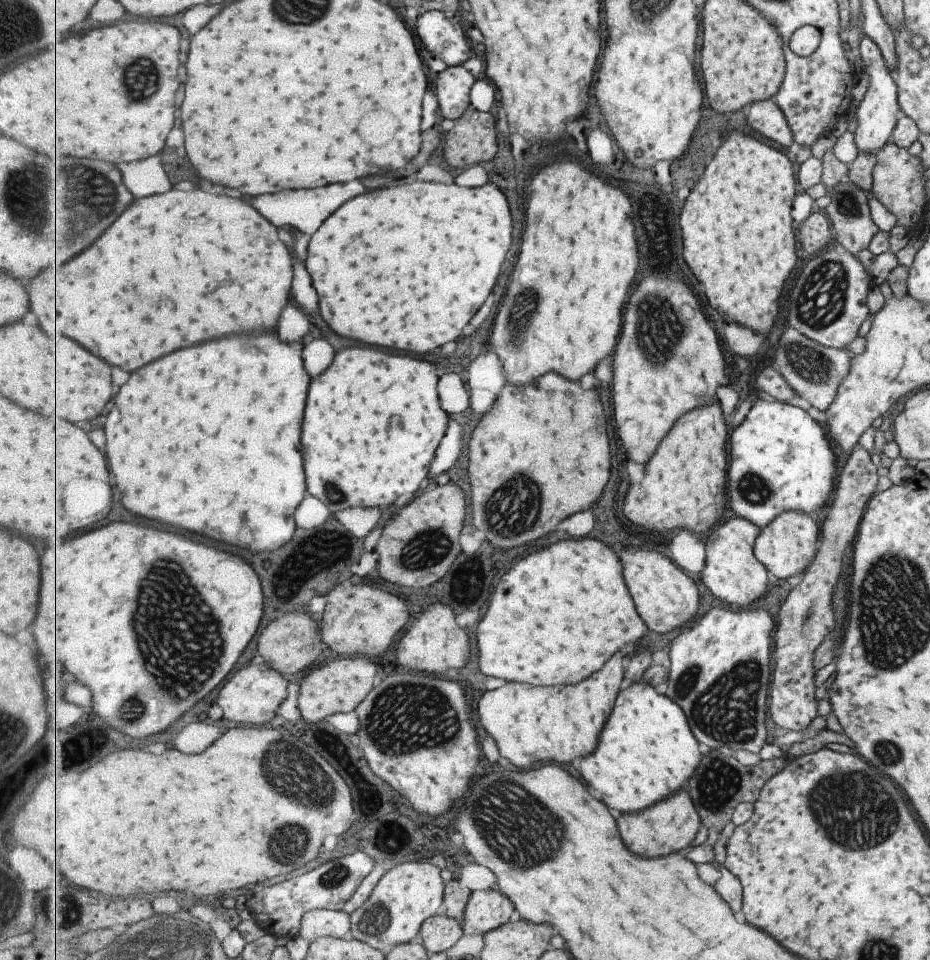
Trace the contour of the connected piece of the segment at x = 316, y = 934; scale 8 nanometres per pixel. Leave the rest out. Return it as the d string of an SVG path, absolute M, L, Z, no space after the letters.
M313 909L304 914L299 936L310 943L323 937L348 938L352 920L344 909Z

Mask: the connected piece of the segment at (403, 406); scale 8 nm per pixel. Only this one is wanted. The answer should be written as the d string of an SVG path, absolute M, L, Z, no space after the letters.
M367 346L341 350L335 356L333 366L325 374L321 374L313 382L313 388L309 390L309 408L307 408L307 414L305 414L305 468L309 468L309 494L317 496L321 502L325 502L331 508L331 512L337 514L343 512L343 510L355 508L355 506L361 506L361 508L387 508L387 506L395 504L403 494L415 494L419 488L423 488L421 482L430 473L431 462L436 457L435 452L437 452L450 425L451 415L443 410L439 400L440 394L437 392L437 384L439 384L437 366L427 362L427 360L419 360L419 358L413 358L413 356L391 354L391 352L377 350L377 348L367 348Z

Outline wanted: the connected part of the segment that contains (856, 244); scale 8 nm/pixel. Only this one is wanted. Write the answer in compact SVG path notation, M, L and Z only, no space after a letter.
M847 178L829 189L830 203L825 212L830 222L833 243L839 243L847 253L855 255L868 248L870 238L878 231L868 209L868 198L862 188Z

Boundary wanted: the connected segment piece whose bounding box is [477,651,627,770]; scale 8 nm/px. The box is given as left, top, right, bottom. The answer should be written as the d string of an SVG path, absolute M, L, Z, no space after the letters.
M619 651L605 663L605 666L583 683L557 687L542 687L529 683L507 683L494 691L485 692L477 701L479 704L479 719L485 732L495 738L501 754L511 760L517 768L529 770L537 762L559 762L569 764L575 758L589 756L597 750L599 736L604 732L616 700L621 690L626 686L625 667L627 666L626 652Z

